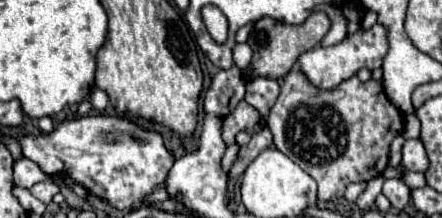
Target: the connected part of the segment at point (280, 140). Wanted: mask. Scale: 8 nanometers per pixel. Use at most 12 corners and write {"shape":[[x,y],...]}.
{"shape":[[295,66],[273,144],[343,196],[387,168],[403,130],[377,80],[319,90]]}

